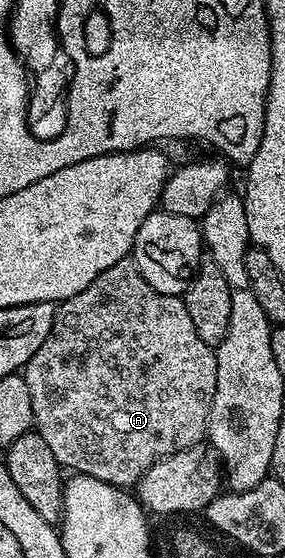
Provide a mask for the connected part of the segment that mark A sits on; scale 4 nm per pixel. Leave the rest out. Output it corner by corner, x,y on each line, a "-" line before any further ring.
131,257
118,260
118,264
110,264
110,268
106,268
106,272
102,272
102,276
98,276
90,283
82,292
78,292
78,296
70,296
66,301
59,303
56,306
56,315
54,316
54,324
50,328
50,336
46,336
46,340
42,340
42,348
38,348
38,352
34,352
34,356
30,356
30,360
23,368
23,376
26,380
26,385
30,388
30,400
34,403
34,420
36,425
34,427
35,433
42,436
42,440
46,440
50,452
54,452
54,460
58,460
61,468
68,472
75,472
77,474
85,474
86,476
94,476
94,480
102,480
106,484
115,486
117,488
132,488
139,483
140,477
150,469
158,460
162,460
166,456
175,454
178,450
190,450
199,447
205,441
208,433
208,417
210,416
210,408
214,400
214,392
218,384
218,360
216,359
216,352
213,347
206,344
206,340
198,337
198,332
194,332
194,323
190,321
190,312
186,312
186,304
183,297
178,294
163,294
158,292
144,277
141,276
139,268
136,263
132,261

